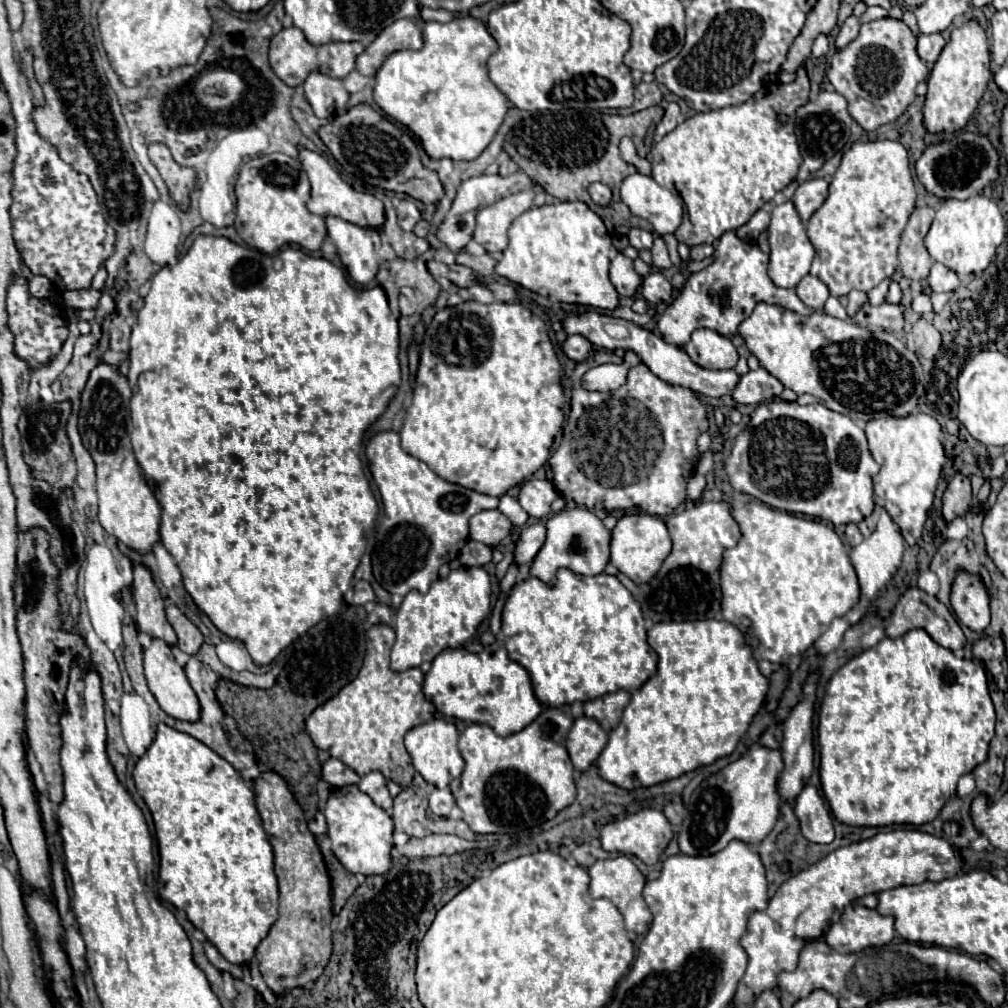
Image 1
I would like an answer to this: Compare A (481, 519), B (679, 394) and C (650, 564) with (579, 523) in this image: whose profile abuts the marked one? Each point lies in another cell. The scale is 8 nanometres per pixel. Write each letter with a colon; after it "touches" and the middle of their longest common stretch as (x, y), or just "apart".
A: apart
B: touches (587, 508)
C: touches (609, 545)

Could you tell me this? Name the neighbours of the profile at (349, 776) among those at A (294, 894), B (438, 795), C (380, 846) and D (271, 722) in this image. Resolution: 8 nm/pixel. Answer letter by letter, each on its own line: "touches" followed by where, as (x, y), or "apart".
A: apart
B: apart
C: touches (343, 786)
D: touches (321, 771)

